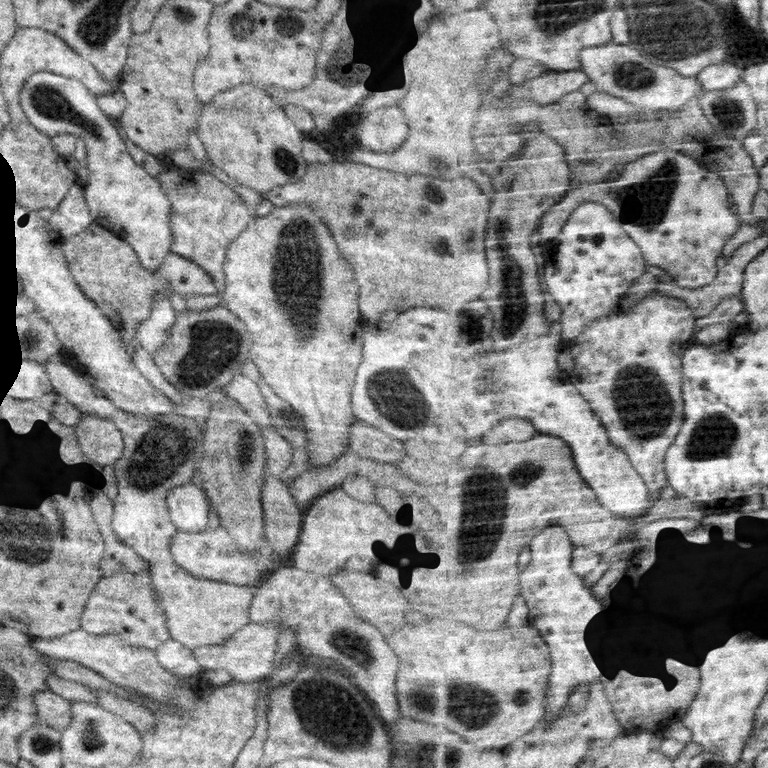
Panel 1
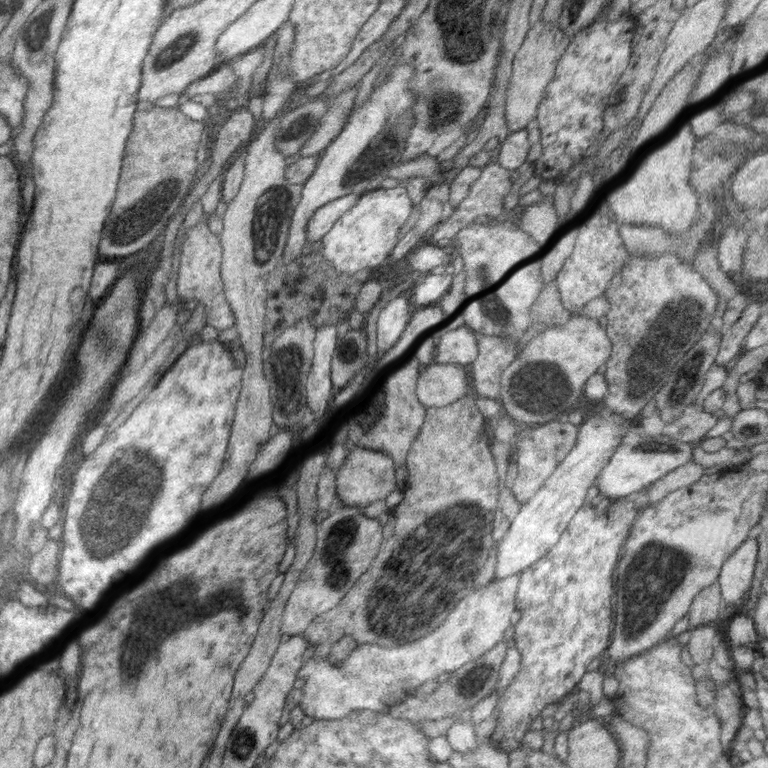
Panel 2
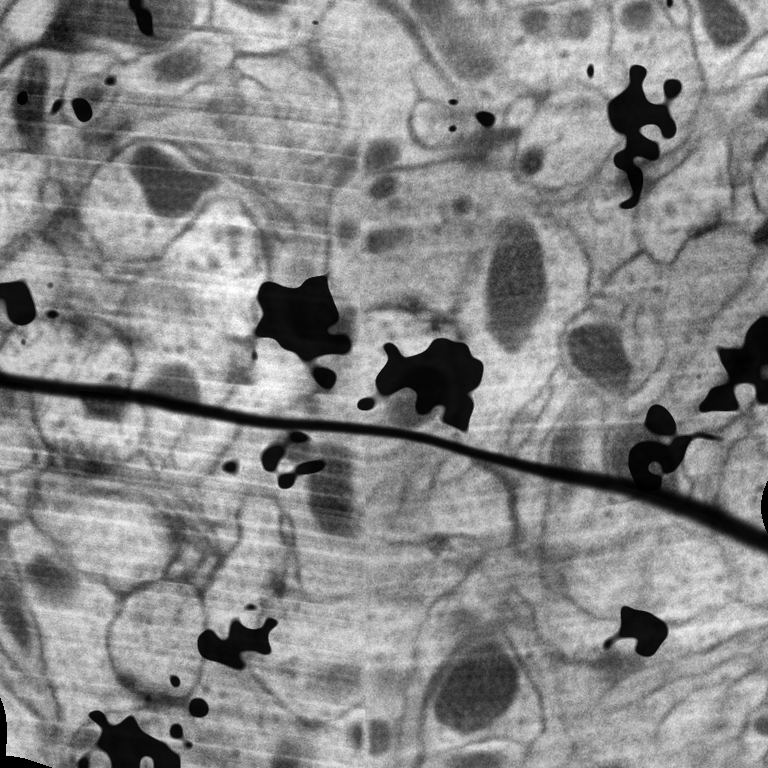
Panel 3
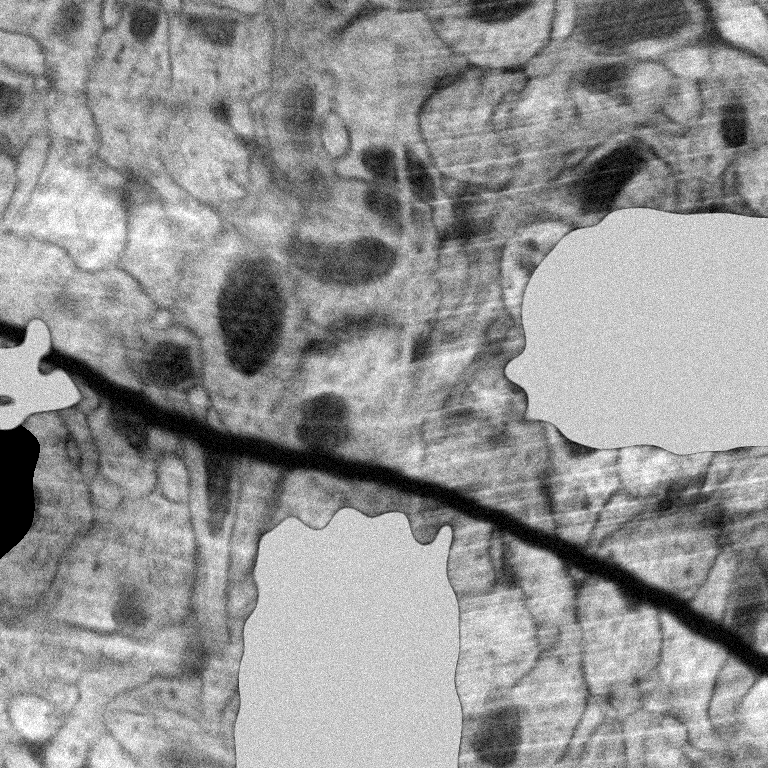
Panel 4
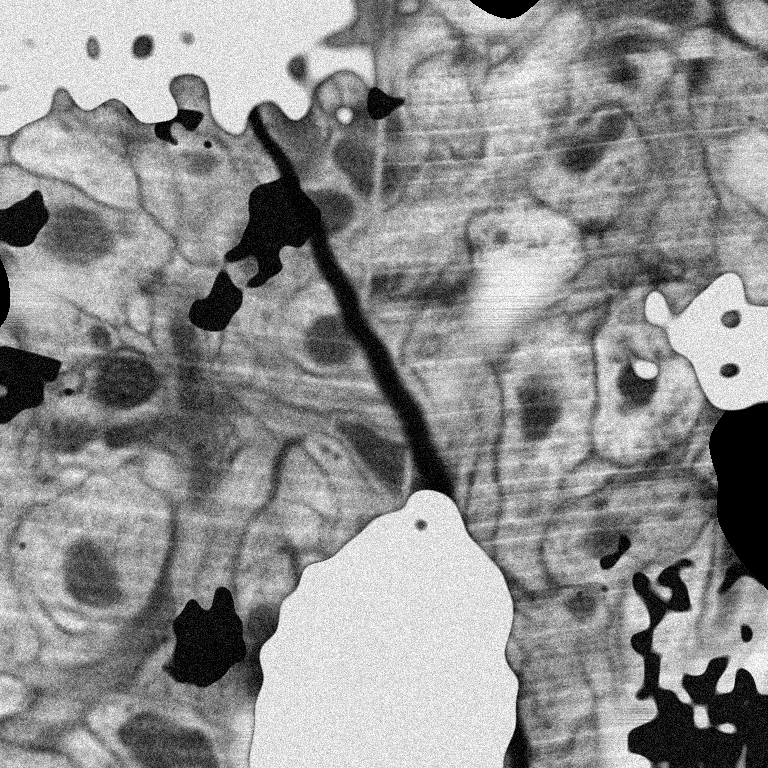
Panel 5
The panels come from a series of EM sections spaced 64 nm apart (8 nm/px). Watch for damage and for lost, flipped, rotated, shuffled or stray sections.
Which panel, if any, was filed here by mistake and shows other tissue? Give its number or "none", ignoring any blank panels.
2

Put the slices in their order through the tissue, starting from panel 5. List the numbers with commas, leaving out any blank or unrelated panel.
5, 4, 3, 1

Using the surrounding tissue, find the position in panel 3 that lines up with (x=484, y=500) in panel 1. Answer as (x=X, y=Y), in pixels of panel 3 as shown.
(x=329, y=472)

